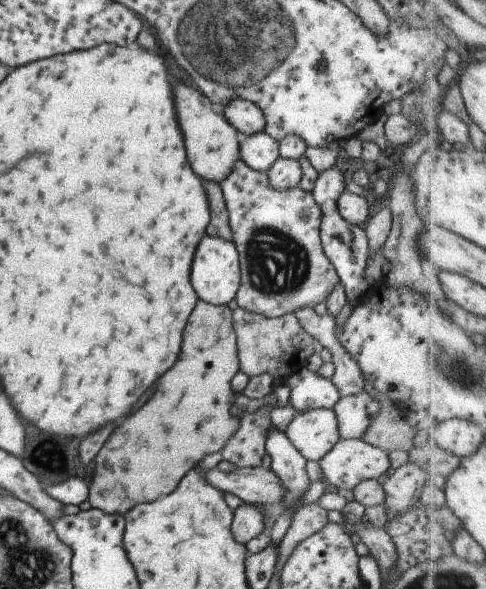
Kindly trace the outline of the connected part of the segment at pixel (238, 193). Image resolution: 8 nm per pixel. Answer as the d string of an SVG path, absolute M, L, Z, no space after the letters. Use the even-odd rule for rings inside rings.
M239 158L232 164L230 174L228 174L222 182L218 182L218 188L220 188L222 198L224 198L224 208L226 208L226 214L228 215L228 224L232 233L232 242L238 255L239 286L238 290L236 290L234 300L238 307L254 314L259 314L264 317L279 317L286 313L293 313L295 310L298 310L298 308L313 307L316 306L316 304L320 304L320 302L324 302L324 298L330 294L330 290L334 290L334 286L338 286L339 276L322 250L318 232L320 208L316 206L316 202L314 202L311 192L303 191L298 186L288 188L288 190L274 190L274 188L270 188L270 184L268 184L268 176L266 176L266 173L267 172L256 172L256 170L252 170Z

